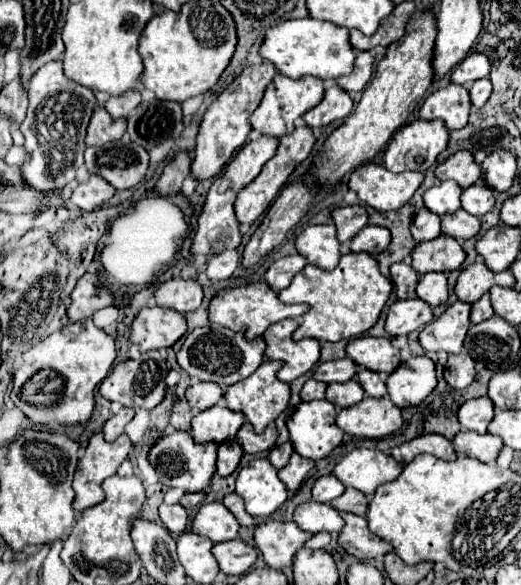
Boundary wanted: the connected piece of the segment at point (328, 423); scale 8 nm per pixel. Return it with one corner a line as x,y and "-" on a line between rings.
325,399
301,403
287,419
295,453
319,461
341,445
343,431
335,423
337,413
337,407

